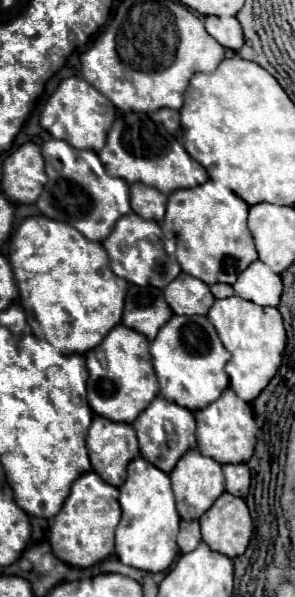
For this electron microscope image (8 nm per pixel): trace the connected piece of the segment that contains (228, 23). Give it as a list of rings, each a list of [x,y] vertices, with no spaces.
[[[205,17],[203,19],[207,33],[221,43],[225,49],[233,49],[239,51],[243,47],[243,33],[241,33],[241,25],[235,17]]]

